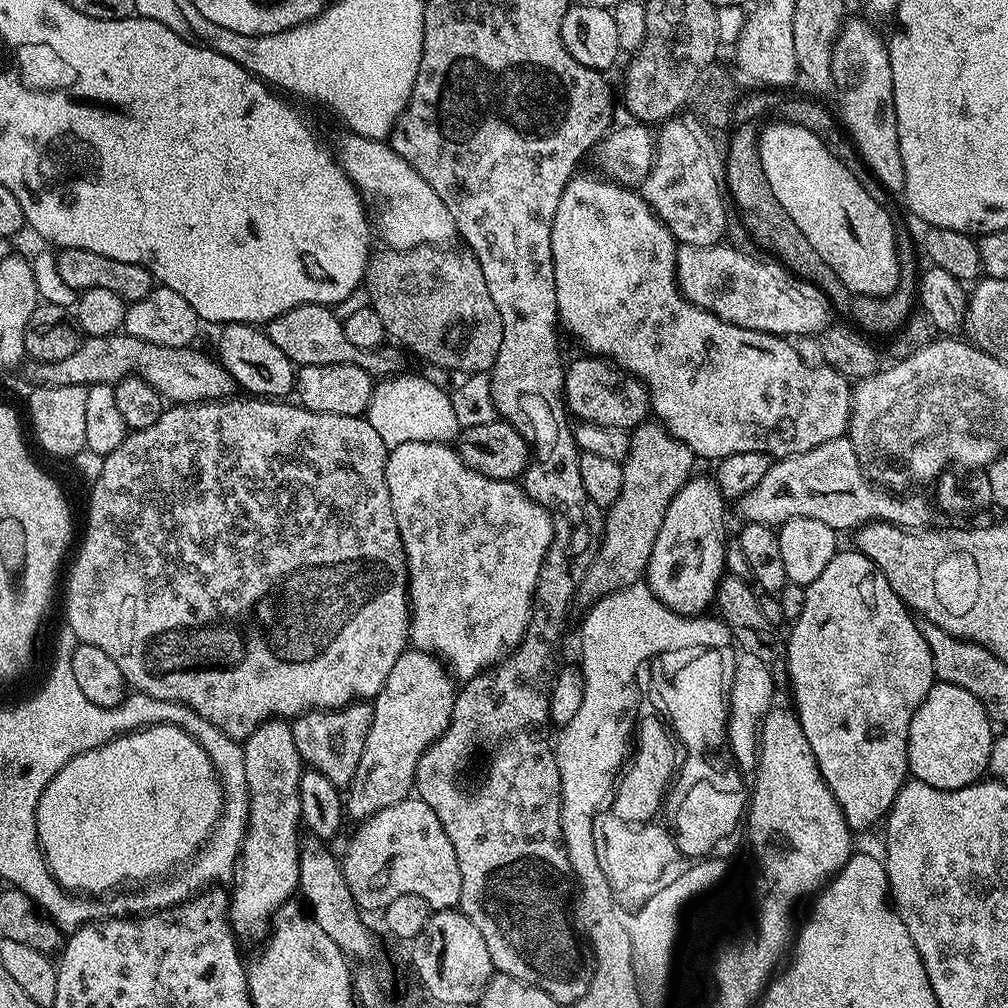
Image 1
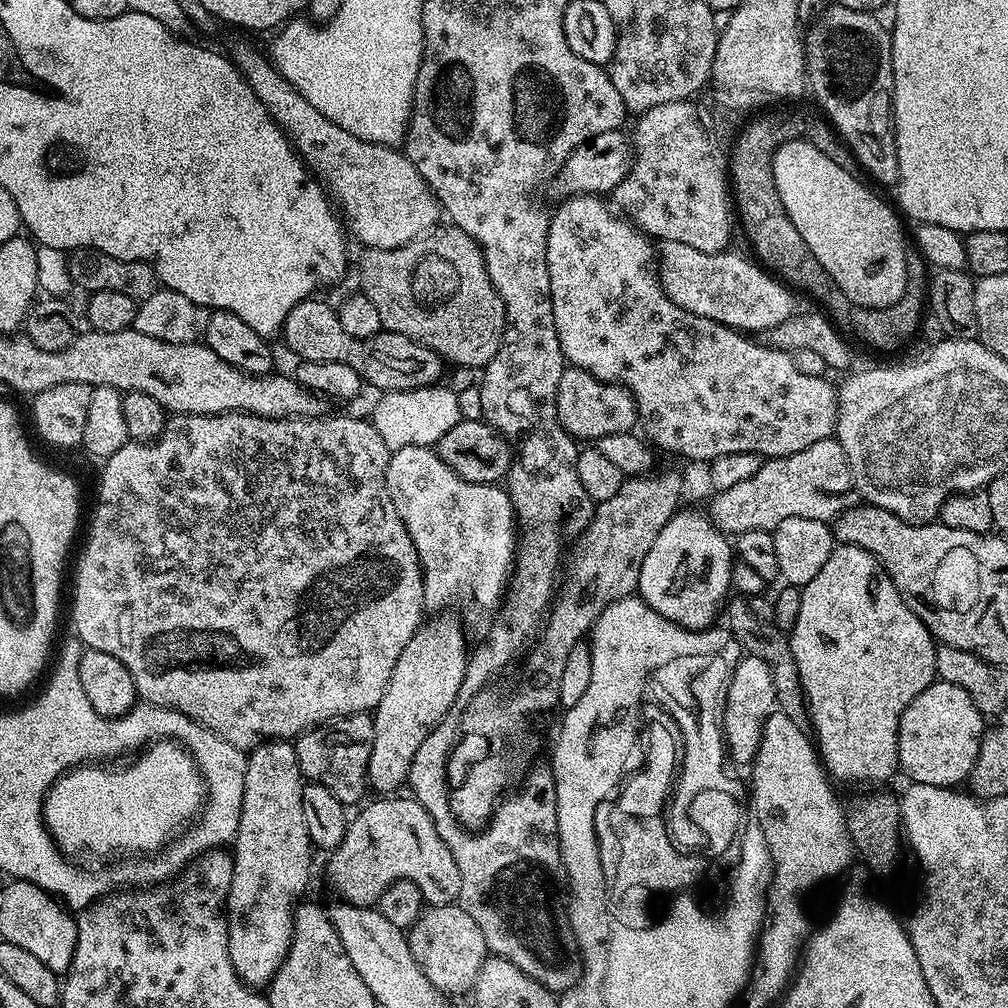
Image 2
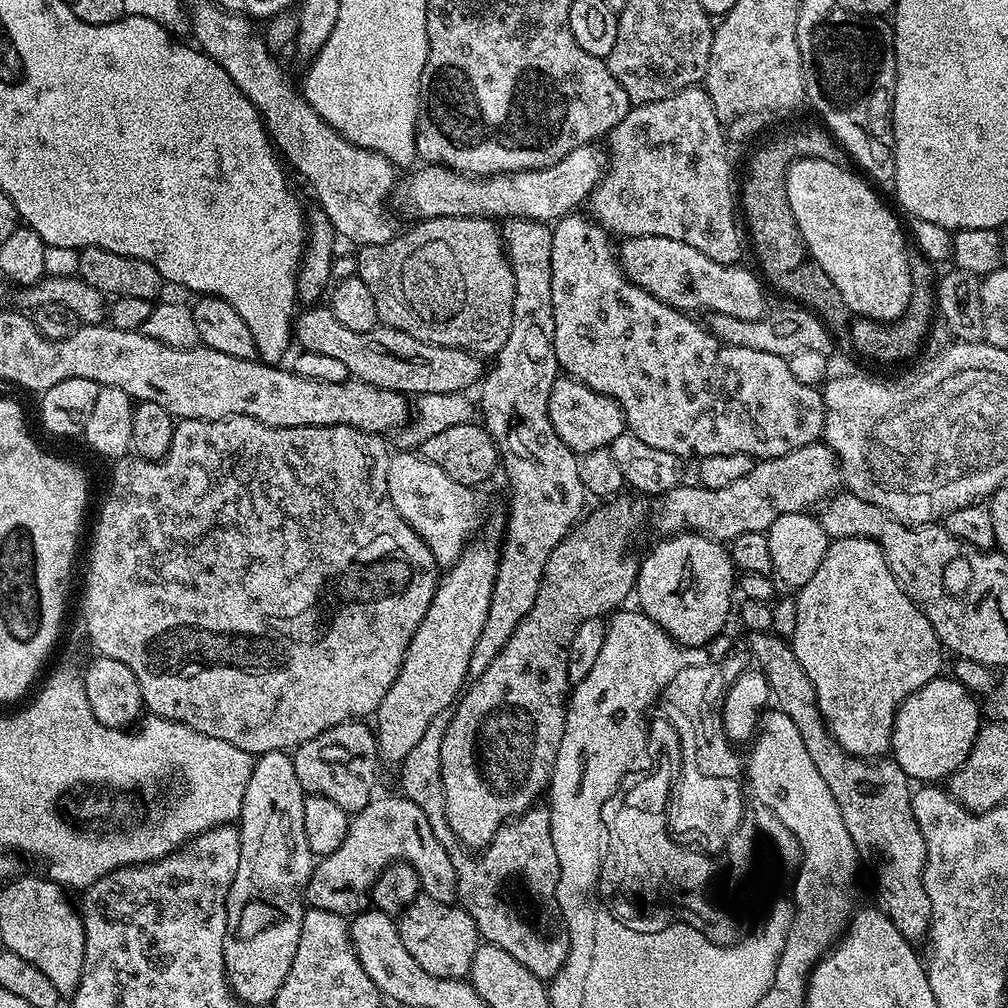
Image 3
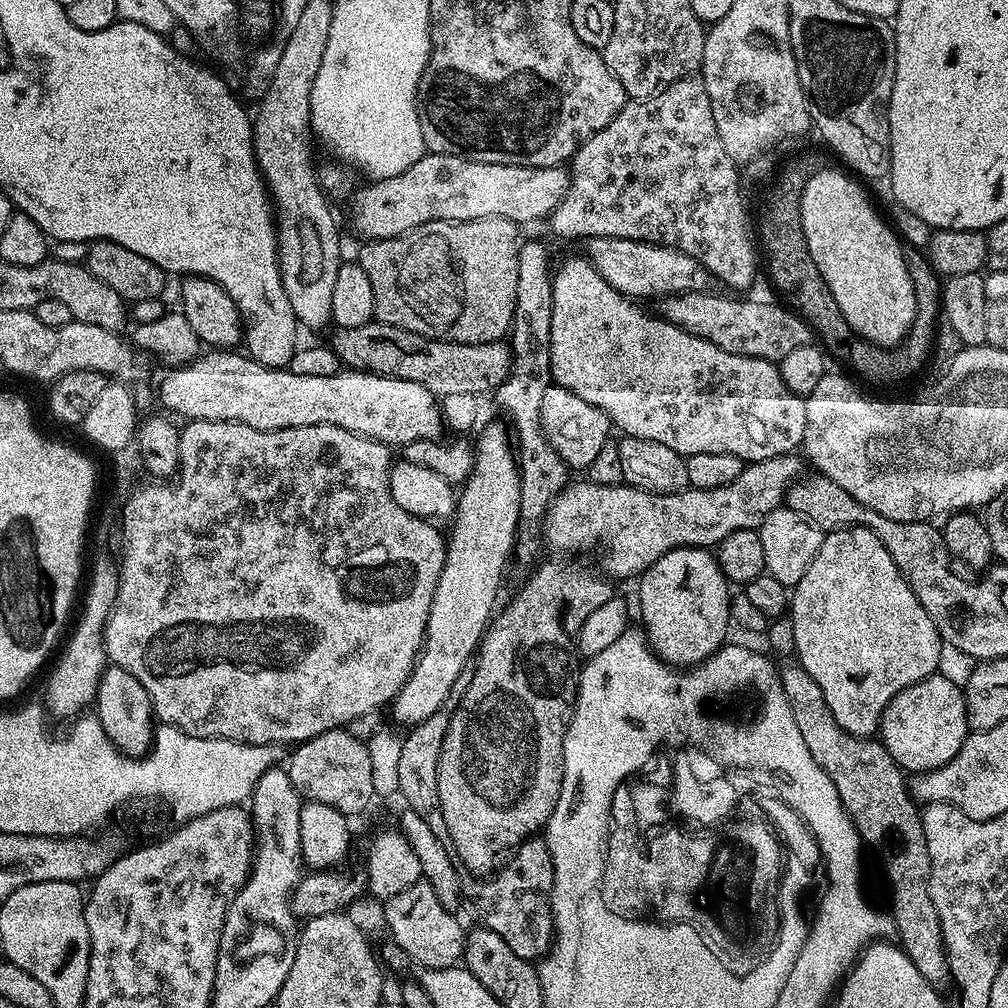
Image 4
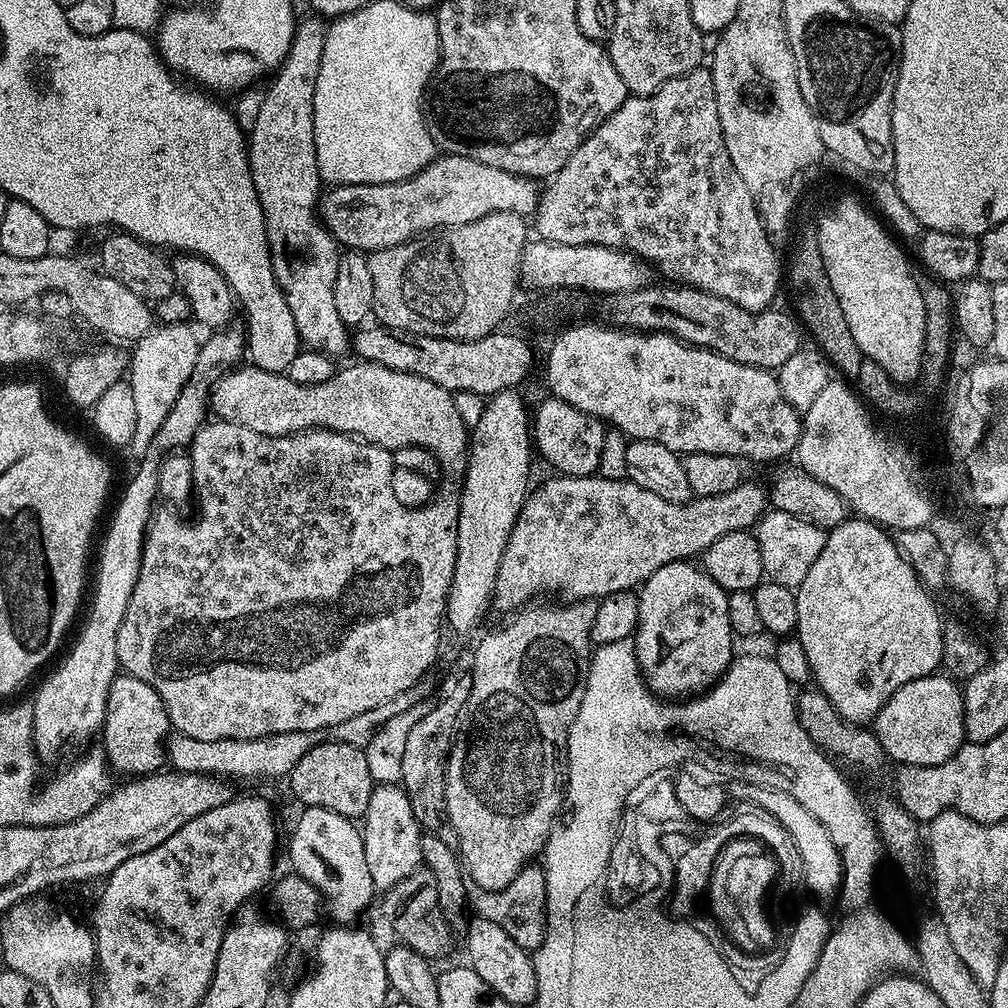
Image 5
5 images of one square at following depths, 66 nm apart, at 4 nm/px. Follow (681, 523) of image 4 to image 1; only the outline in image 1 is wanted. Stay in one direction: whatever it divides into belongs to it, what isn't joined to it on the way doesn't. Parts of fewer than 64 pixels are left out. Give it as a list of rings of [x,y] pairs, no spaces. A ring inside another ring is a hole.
[[[842,435],[814,446],[814,450],[777,459],[762,482],[740,499],[738,508],[741,521],[750,524],[779,526],[794,518],[818,518],[837,530],[855,530],[872,520],[885,520],[899,528],[927,529],[934,513],[929,497],[904,495],[908,494],[893,494],[869,480],[851,440]]]

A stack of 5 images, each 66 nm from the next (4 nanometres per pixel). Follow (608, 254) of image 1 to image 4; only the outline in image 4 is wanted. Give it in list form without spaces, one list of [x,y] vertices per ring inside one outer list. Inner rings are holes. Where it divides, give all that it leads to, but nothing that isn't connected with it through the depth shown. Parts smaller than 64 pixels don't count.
[[[586,255],[570,257],[552,278],[553,381],[601,408],[624,436],[662,442],[685,458],[694,454],[734,454],[745,462],[755,462],[795,453],[803,445],[807,399],[788,389],[773,361],[730,354],[722,346],[671,324],[655,311],[647,312],[642,305],[606,282]]]

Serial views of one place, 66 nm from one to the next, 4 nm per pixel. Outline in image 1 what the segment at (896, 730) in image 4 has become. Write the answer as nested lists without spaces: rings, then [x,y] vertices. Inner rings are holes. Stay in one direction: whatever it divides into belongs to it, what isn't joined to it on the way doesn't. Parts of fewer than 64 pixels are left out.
[[[937,682],[914,710],[908,731],[908,771],[913,777],[949,792],[975,784],[988,772],[994,739],[988,712],[962,686]]]

